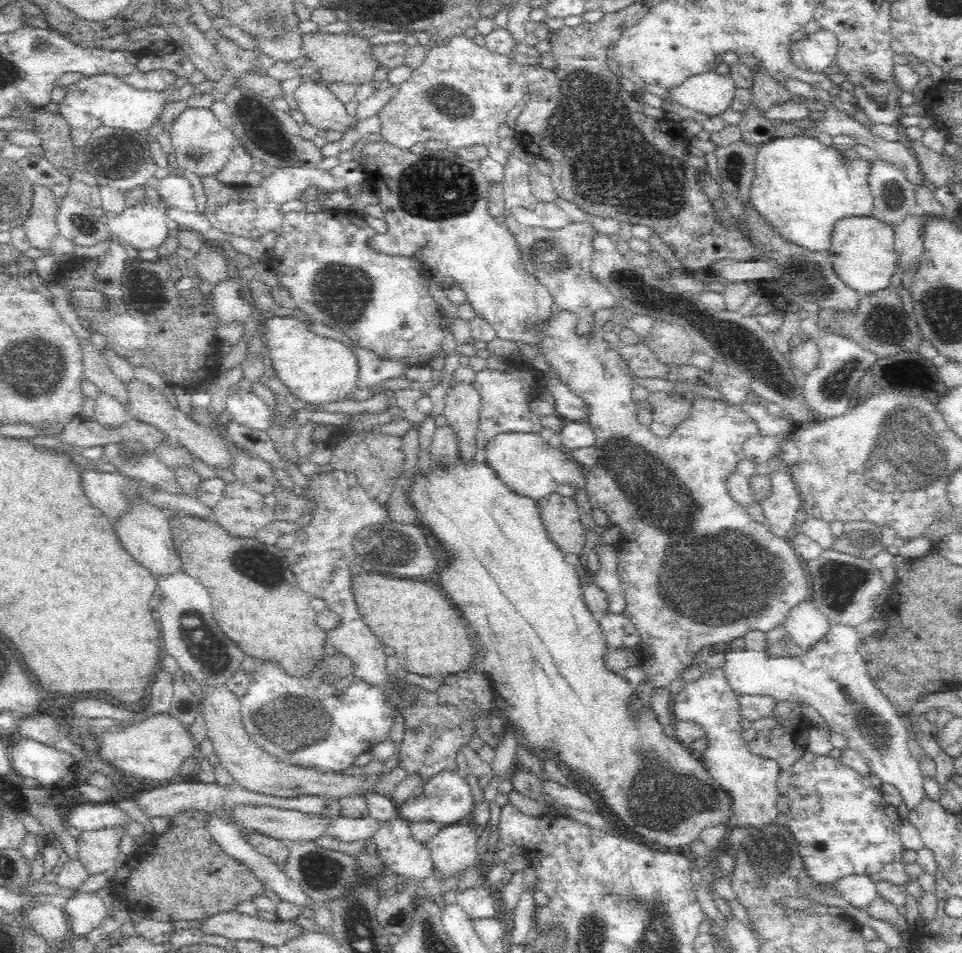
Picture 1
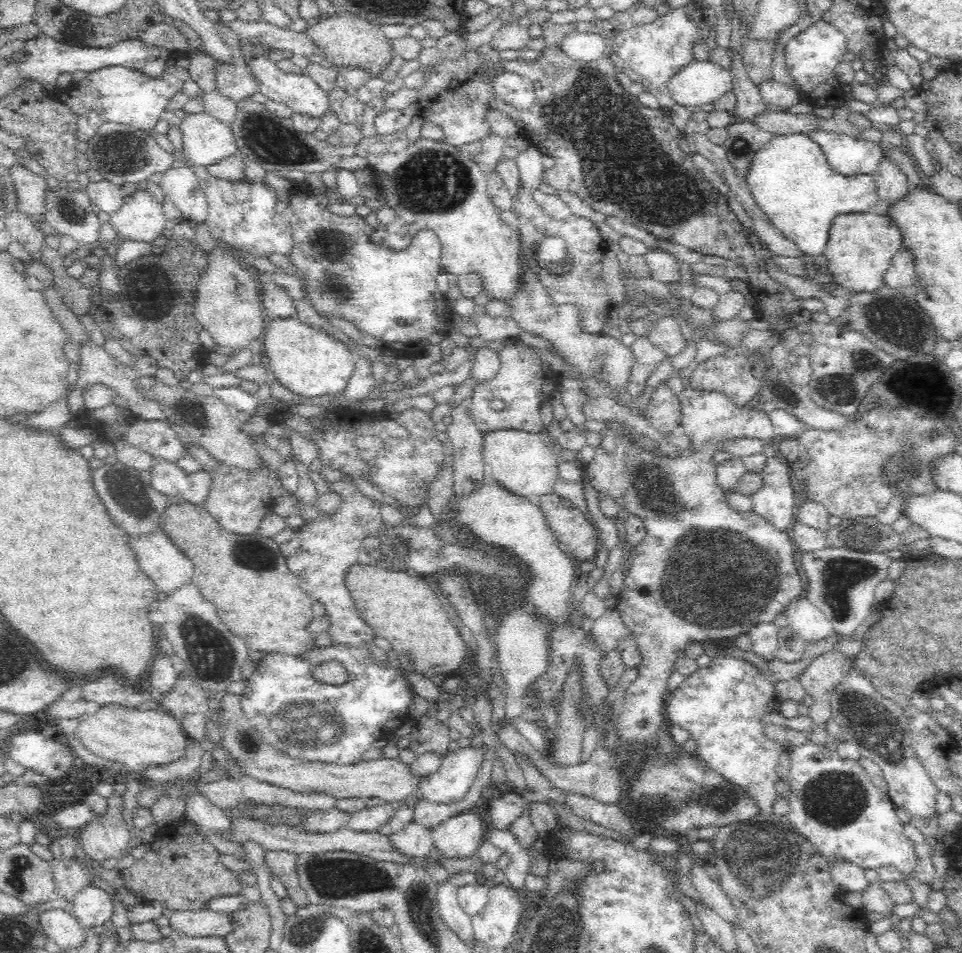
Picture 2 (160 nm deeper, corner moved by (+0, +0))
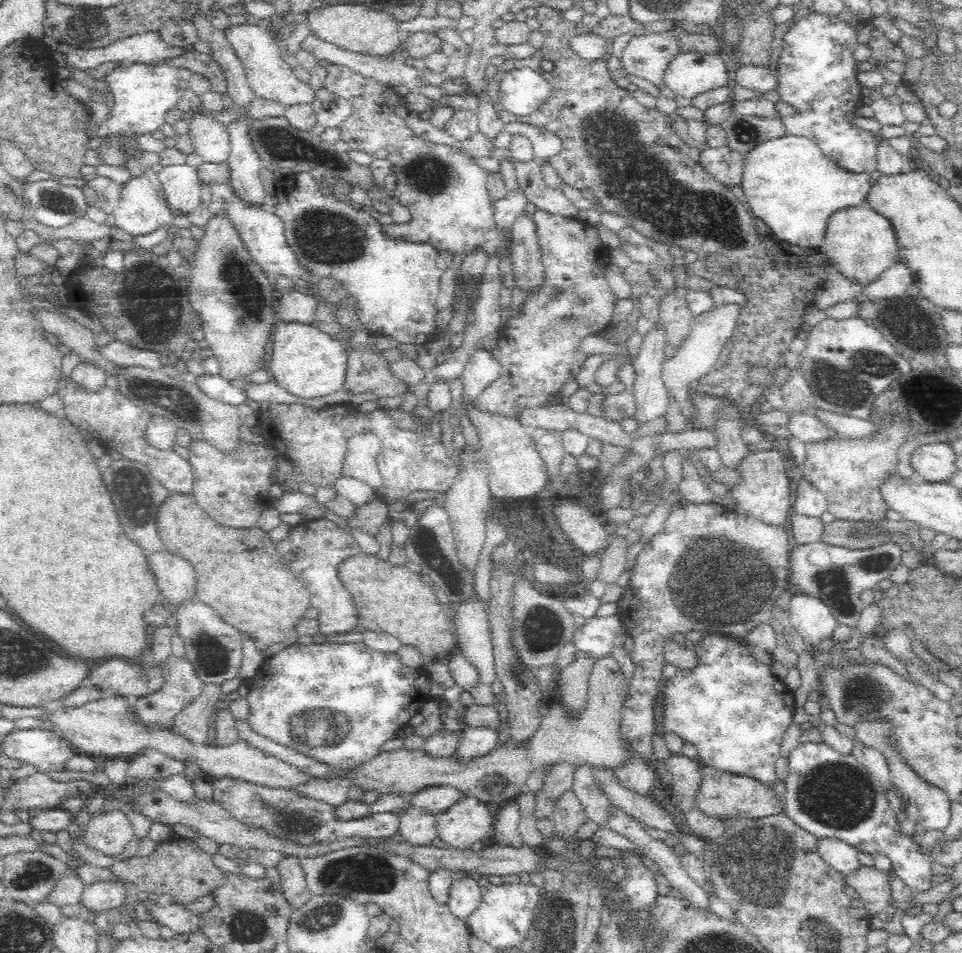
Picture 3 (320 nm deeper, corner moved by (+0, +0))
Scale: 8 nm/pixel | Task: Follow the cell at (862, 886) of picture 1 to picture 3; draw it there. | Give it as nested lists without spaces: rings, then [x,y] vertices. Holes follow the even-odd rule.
[[[838,838],[818,839],[818,850],[822,858],[842,876],[850,876],[858,872],[861,863],[858,860],[858,851]]]

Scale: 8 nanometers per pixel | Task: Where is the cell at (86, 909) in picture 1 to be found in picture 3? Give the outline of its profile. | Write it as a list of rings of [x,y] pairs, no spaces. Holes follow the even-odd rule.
[[[96,881],[85,885],[78,905],[98,916],[106,910],[120,910],[126,897],[124,885],[120,881]]]

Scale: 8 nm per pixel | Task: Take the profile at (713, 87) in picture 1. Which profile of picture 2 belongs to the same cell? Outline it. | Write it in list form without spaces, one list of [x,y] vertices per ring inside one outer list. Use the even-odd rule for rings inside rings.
[[[697,61],[675,75],[666,86],[673,102],[690,109],[720,100],[733,90],[733,81],[730,71],[710,61]]]

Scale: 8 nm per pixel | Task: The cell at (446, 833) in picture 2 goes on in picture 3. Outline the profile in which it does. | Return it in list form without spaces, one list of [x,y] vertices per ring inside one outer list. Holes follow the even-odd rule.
[[[462,798],[435,816],[437,836],[452,848],[466,850],[490,836],[495,810],[477,798]]]

